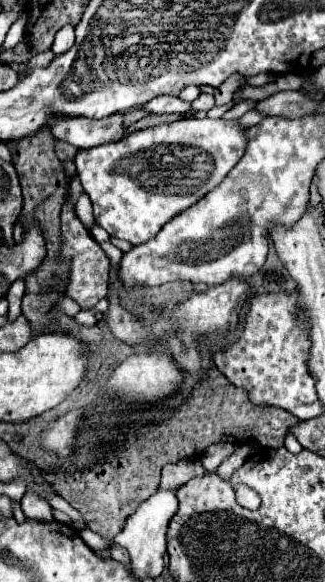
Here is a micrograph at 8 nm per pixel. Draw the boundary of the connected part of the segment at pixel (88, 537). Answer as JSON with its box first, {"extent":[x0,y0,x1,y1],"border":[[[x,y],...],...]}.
{"extent":[79,528,109,549],"border":[[[88,528],[82,530],[82,532],[79,532],[79,536],[88,546],[90,546],[90,548],[105,549],[109,547],[108,542],[105,542],[105,539],[100,537],[97,533],[92,532]]]}

